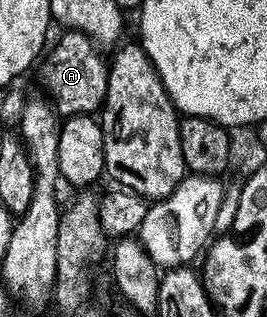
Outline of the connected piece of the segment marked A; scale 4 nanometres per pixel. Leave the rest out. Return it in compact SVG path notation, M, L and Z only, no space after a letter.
M64 29L59 43L42 59L43 86L46 97L64 119L74 114L94 115L102 107L107 91L108 63L101 55L100 47L79 30Z

